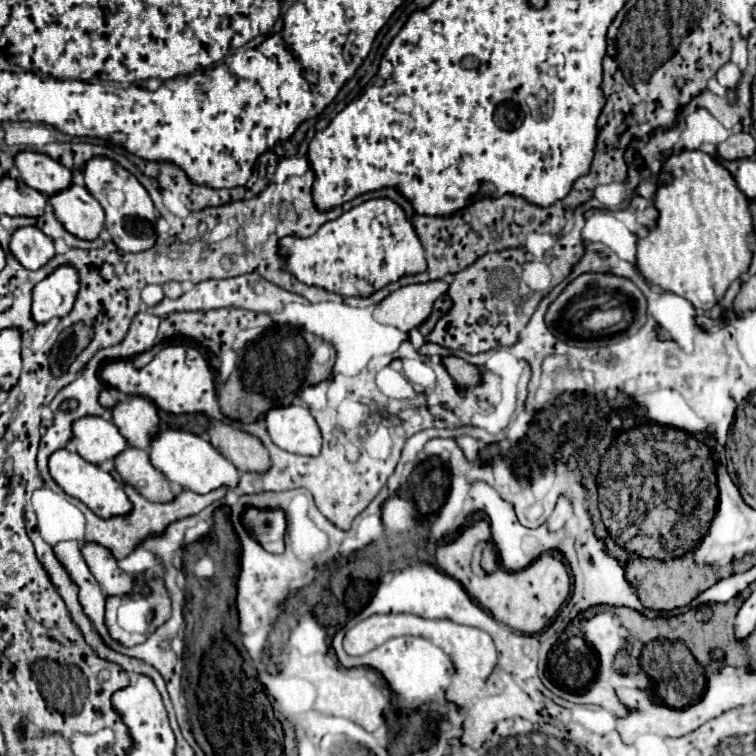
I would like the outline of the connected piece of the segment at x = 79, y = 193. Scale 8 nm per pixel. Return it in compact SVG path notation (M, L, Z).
M70 184L66 190L50 196L48 202L54 206L56 218L68 232L84 240L98 238L104 226L104 210L84 186Z

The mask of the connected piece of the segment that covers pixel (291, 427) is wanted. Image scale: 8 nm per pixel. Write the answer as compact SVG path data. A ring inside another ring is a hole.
M294 404L270 408L264 422L272 442L282 450L304 456L316 456L320 452L320 428L308 408Z

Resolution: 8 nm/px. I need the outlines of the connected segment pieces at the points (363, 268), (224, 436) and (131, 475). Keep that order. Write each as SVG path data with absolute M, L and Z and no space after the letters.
M374 198L326 222L308 238L280 240L288 272L300 282L320 286L342 296L370 296L372 292L396 282L400 276L426 270L424 248L406 220L406 212L390 198Z
M210 420L208 438L240 472L266 472L270 468L270 456L264 444L248 432L220 420Z
M130 446L114 456L114 466L122 480L150 502L170 502L174 498L170 482L150 464L146 450Z

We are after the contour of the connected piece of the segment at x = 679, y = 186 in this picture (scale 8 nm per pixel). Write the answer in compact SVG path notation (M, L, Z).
M700 150L668 154L662 170L672 176L672 182L660 182L656 188L656 228L638 240L636 266L648 282L684 296L694 308L710 310L730 282L750 266L748 234L752 232L752 218L748 200L734 184L732 174Z

